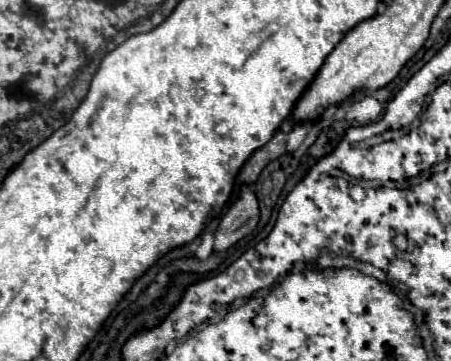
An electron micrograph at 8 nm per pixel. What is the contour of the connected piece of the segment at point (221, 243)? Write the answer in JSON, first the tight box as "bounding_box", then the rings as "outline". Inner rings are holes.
{"bounding_box":[213,186,259,252],"outline":[[[243,186],[239,200],[225,212],[217,230],[213,252],[225,252],[243,236],[251,234],[259,222],[259,204],[251,186]]]}

